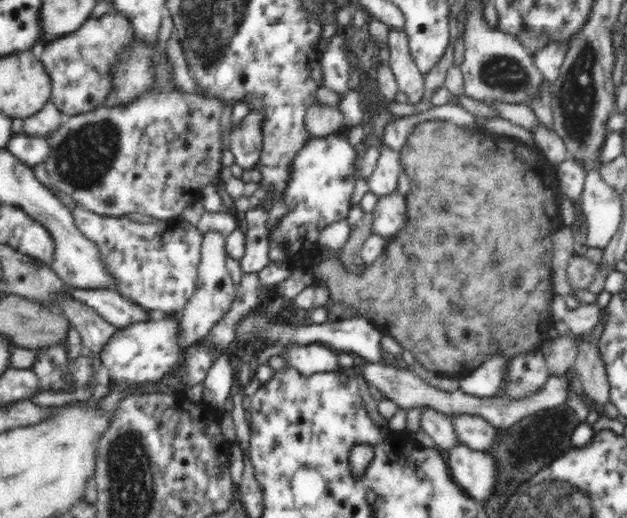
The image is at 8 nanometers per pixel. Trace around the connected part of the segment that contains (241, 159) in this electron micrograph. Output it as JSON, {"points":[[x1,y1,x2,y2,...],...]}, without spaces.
{"points":[[249,108,249,114,240,120,240,124,233,124,233,131,229,134,229,150,234,155,235,164,248,169,256,168,260,162,262,117,255,113,261,108]]}

